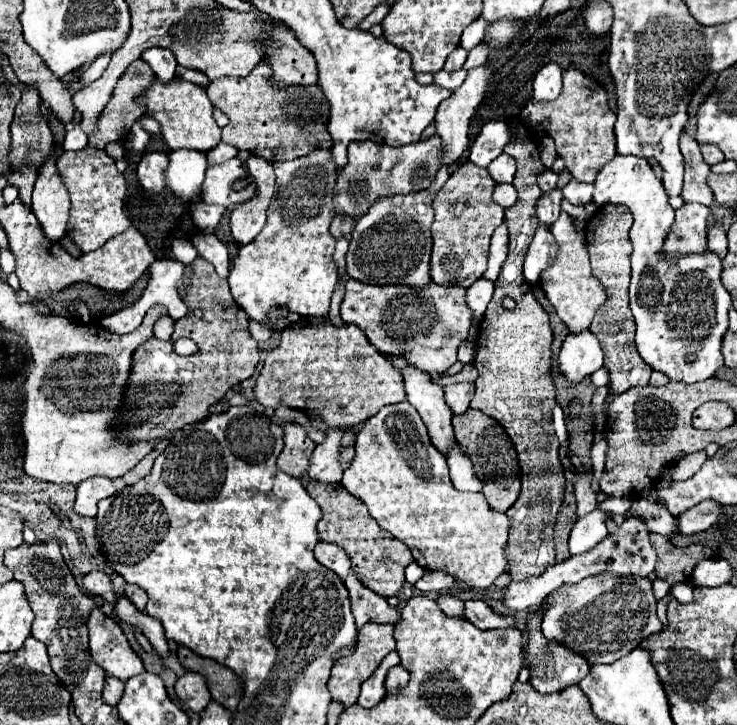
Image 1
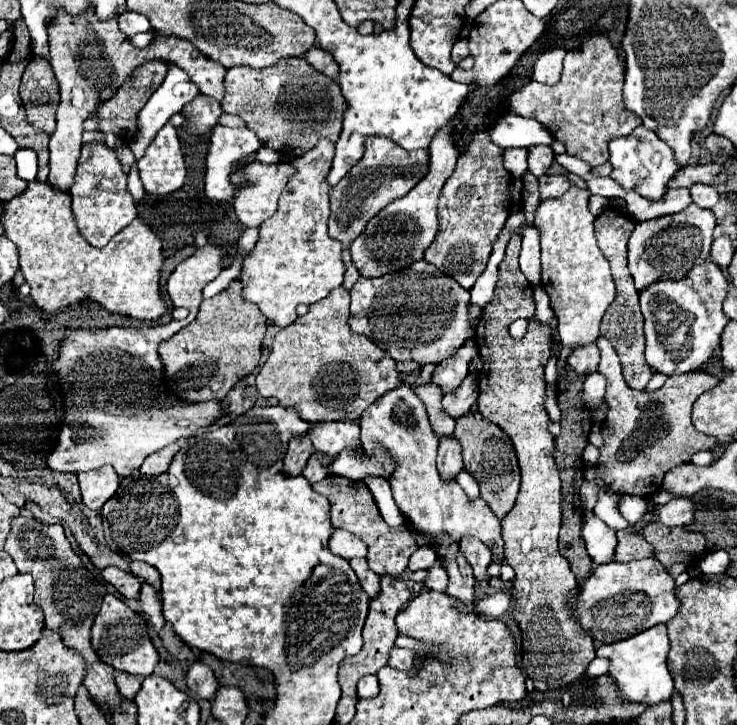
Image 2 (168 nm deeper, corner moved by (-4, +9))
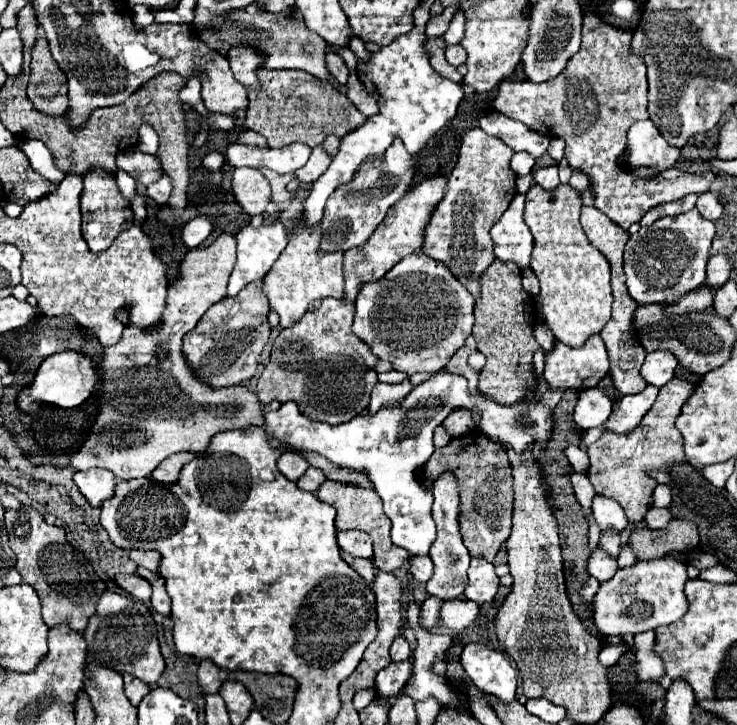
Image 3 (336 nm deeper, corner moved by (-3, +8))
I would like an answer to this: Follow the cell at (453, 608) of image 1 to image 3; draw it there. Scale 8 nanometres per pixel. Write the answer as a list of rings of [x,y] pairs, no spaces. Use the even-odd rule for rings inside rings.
[[[414,556],[412,574],[418,582],[428,582],[428,578],[432,578],[432,560],[430,560],[430,556]]]

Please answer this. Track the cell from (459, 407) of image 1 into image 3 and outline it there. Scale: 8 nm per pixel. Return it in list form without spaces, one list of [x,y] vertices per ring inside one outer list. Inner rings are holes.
[[[460,408],[460,410],[452,410],[452,414],[448,414],[448,418],[442,422],[444,428],[448,430],[448,434],[452,438],[456,436],[464,436],[464,434],[470,434],[476,426],[472,422],[472,416],[468,410]]]

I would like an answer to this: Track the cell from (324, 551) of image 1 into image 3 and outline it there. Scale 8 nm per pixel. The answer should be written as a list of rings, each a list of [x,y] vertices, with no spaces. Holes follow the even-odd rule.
[[[360,530],[338,532],[338,546],[342,552],[350,556],[372,558],[372,540],[366,532],[360,532]]]

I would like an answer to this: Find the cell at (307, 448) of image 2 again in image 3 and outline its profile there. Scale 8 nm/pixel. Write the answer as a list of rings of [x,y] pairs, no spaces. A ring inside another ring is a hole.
[[[284,452],[278,458],[278,470],[292,482],[296,482],[308,470],[308,466],[308,460],[298,452]]]

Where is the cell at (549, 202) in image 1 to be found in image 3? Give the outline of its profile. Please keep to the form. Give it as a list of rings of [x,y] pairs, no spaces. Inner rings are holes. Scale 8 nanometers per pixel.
[[[548,166],[548,168],[540,168],[534,172],[534,182],[540,184],[544,190],[554,190],[560,180],[558,180],[558,166]]]

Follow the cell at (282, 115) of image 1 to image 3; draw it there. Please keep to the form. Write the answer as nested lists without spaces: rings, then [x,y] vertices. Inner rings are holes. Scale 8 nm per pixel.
[[[256,70],[260,78],[260,90],[248,90],[248,108],[244,126],[262,134],[268,140],[270,148],[282,148],[294,142],[302,142],[310,148],[322,144],[328,134],[344,136],[350,130],[358,128],[366,116],[360,114],[354,104],[326,80],[320,80],[302,70]],[[340,110],[346,110],[346,118],[338,116]]]

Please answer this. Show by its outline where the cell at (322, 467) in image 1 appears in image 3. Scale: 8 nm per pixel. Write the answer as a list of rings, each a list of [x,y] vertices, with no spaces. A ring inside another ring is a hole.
[[[310,466],[310,468],[304,472],[304,476],[302,476],[302,478],[300,478],[296,484],[298,484],[298,488],[302,488],[302,490],[316,492],[316,490],[318,490],[318,486],[320,486],[324,480],[326,480],[324,472],[322,472],[320,468]]]

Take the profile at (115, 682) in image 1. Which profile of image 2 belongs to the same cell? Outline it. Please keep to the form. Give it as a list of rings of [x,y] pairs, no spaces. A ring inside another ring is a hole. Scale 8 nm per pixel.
[[[117,673],[115,681],[117,681],[117,687],[119,687],[119,693],[127,699],[133,699],[137,695],[137,691],[141,689],[141,683],[143,683],[141,677],[129,675],[129,673]]]

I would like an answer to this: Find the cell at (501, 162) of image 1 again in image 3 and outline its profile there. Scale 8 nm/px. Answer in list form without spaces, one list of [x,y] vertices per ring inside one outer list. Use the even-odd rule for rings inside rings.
[[[516,152],[510,160],[510,168],[518,174],[518,176],[524,176],[524,174],[530,174],[534,170],[534,164],[536,160],[528,154],[528,152]]]

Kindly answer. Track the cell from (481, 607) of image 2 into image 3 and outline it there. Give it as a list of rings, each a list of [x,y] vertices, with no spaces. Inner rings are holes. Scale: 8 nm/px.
[[[468,598],[448,600],[448,602],[444,602],[444,606],[440,610],[440,624],[460,632],[460,630],[472,626],[472,622],[476,618],[480,618],[482,614],[484,614],[484,606],[480,606],[474,600],[468,600]]]

